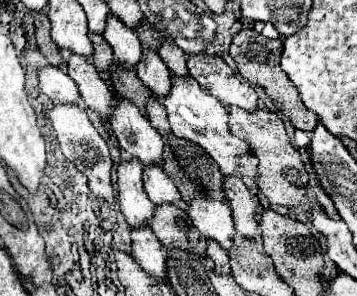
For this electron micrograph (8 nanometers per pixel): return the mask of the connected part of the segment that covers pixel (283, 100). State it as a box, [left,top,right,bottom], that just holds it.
[230,28,318,132]

